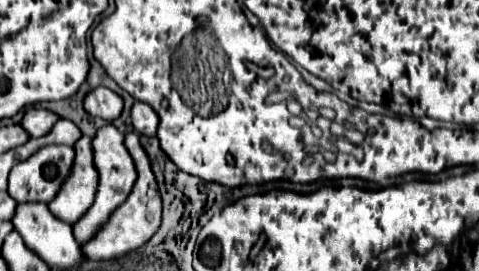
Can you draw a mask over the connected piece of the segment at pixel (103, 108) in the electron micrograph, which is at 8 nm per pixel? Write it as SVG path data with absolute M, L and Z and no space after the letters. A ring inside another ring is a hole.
M97 87L85 97L83 105L85 105L85 111L89 115L101 117L105 121L113 121L113 119L117 119L121 115L123 99L117 93L113 93L111 89L107 89L107 87Z

